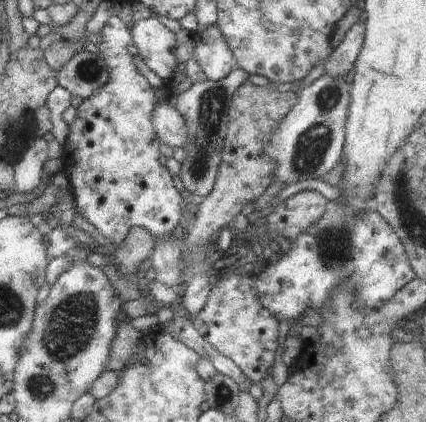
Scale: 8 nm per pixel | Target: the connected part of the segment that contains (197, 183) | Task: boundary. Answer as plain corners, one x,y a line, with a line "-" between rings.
242,69
234,70
227,78
220,81
204,80
187,84
176,92
174,106
187,119
190,130
189,142
184,151
187,160
182,163
180,179
184,187
192,194
208,197
215,189
217,173
222,158
223,141
226,138
230,123
229,108
239,87
248,82
250,73

